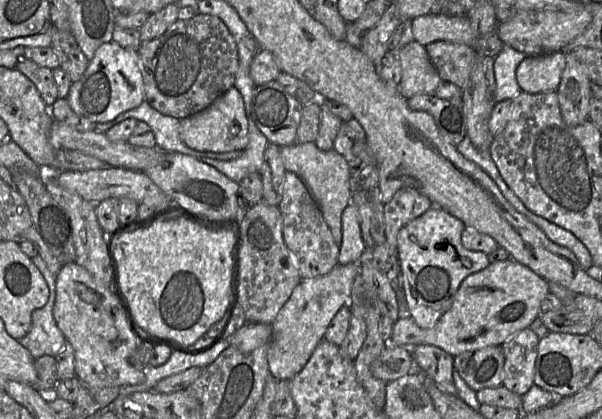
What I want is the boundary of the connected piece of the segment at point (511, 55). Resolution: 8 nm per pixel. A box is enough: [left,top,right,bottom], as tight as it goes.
[493,45,527,101]

